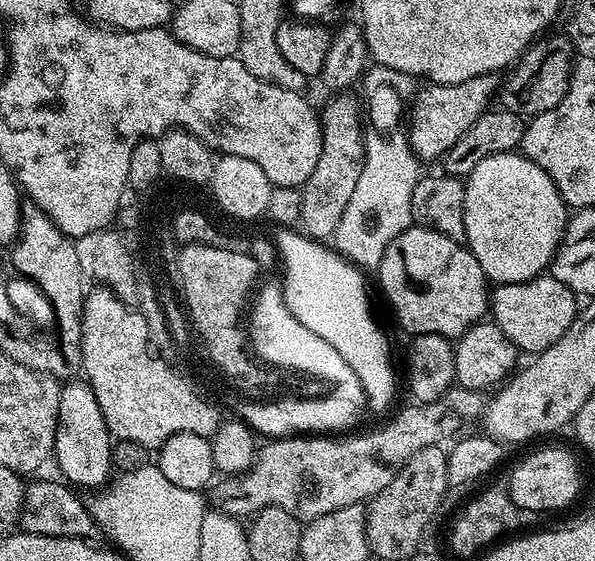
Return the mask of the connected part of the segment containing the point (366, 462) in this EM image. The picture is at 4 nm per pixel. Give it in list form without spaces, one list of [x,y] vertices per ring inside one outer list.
[[[453,387],[443,397],[411,404],[401,413],[393,412],[385,425],[365,433],[297,435],[269,440],[269,445],[259,450],[246,472],[215,482],[211,490],[215,508],[231,517],[248,519],[267,505],[273,505],[307,523],[318,519],[318,515],[338,511],[338,507],[367,503],[392,482],[399,469],[422,447],[440,445],[447,437],[455,438],[463,425],[470,424],[475,417],[477,420],[484,412],[486,397],[478,389]]]

